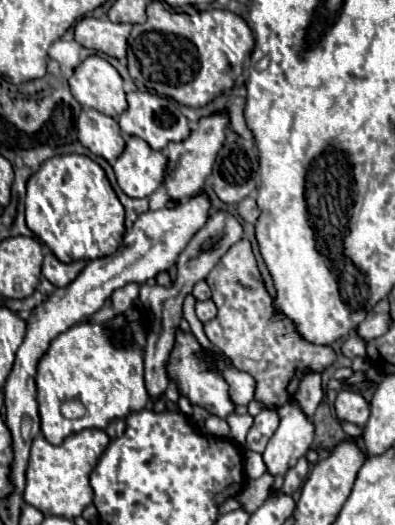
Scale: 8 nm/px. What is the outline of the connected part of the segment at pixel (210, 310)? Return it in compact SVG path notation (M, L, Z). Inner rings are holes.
M211 299L197 301L195 311L197 311L197 317L199 317L201 323L205 323L205 321L209 321L209 319L213 319L217 315L217 307L215 307L215 303Z

